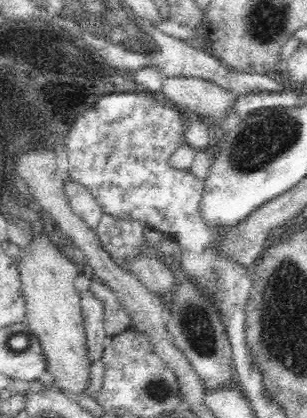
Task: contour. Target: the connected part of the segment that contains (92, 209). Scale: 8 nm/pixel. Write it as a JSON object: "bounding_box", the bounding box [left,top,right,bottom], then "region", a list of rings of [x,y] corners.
{"bounding_box":[64,180,104,232],"region":[[[67,180],[64,183],[64,194],[73,212],[78,214],[91,227],[91,230],[99,232],[104,212],[89,189],[78,182]]]}

